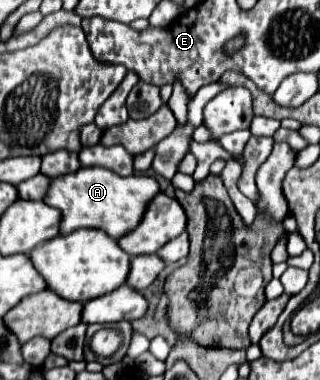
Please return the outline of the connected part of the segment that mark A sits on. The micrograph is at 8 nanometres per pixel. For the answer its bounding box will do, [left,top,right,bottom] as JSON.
[46,168,160,238]

